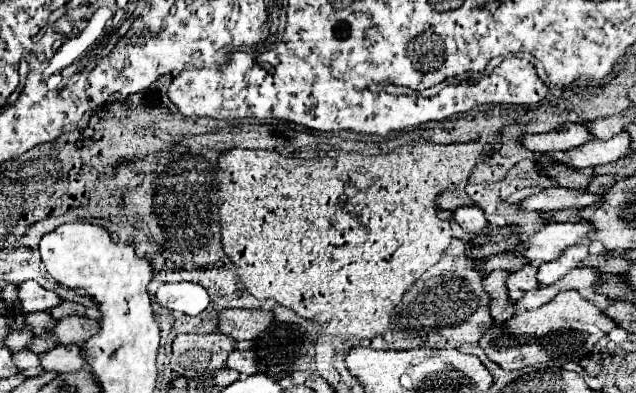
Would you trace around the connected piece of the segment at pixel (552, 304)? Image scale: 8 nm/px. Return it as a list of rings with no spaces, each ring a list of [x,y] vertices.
[[[567,290],[557,294],[547,304],[539,306],[537,310],[515,312],[505,324],[493,324],[481,338],[479,346],[489,356],[491,362],[501,366],[503,370],[519,370],[537,362],[579,362],[587,354],[591,354],[597,346],[597,340],[603,338],[607,332],[617,328],[609,316],[597,310],[591,302],[579,296],[575,290]]]

